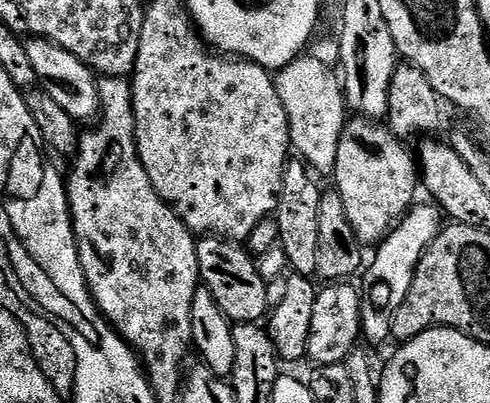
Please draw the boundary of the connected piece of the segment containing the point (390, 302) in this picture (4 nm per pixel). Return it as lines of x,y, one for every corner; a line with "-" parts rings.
431,202
420,203
409,210
408,214
380,240
375,248
376,256
372,259
372,264
363,272
364,287
359,288
360,294
360,330
363,338
369,339
372,343
389,342
392,339
392,322
394,321
394,313
398,313
398,305
402,305
402,301
406,301
406,293
410,293
410,285
414,281
414,273
418,269
421,257
424,256
424,251
428,248
442,230
442,212
439,207

